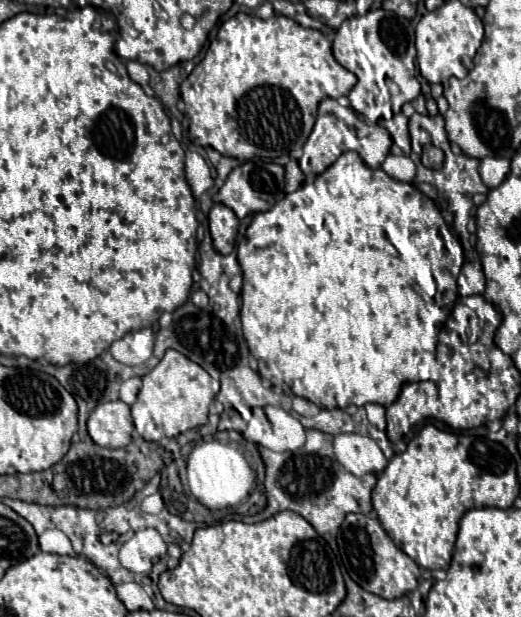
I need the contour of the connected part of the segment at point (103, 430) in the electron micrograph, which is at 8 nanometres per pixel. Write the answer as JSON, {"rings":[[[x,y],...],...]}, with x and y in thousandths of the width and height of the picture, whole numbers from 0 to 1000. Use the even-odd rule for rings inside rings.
{"rings":[[[205,650],[186,656],[167,679],[167,695],[175,712],[205,728],[232,728],[251,715],[255,682],[248,656],[236,650]]]}

